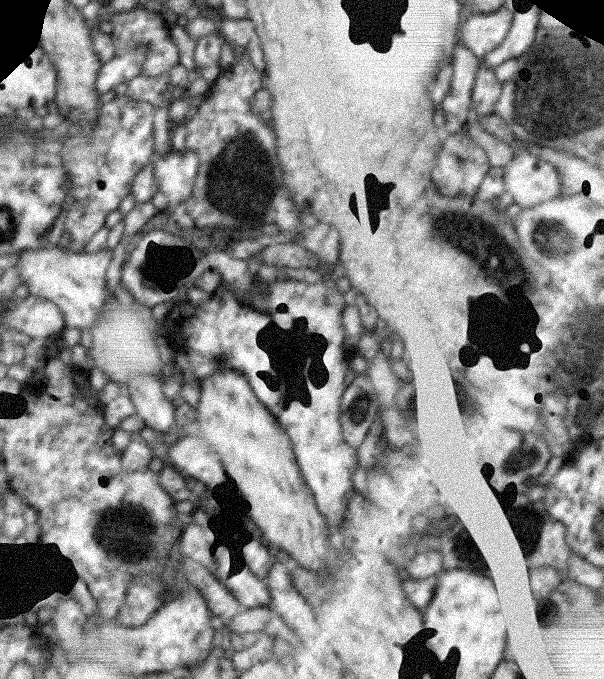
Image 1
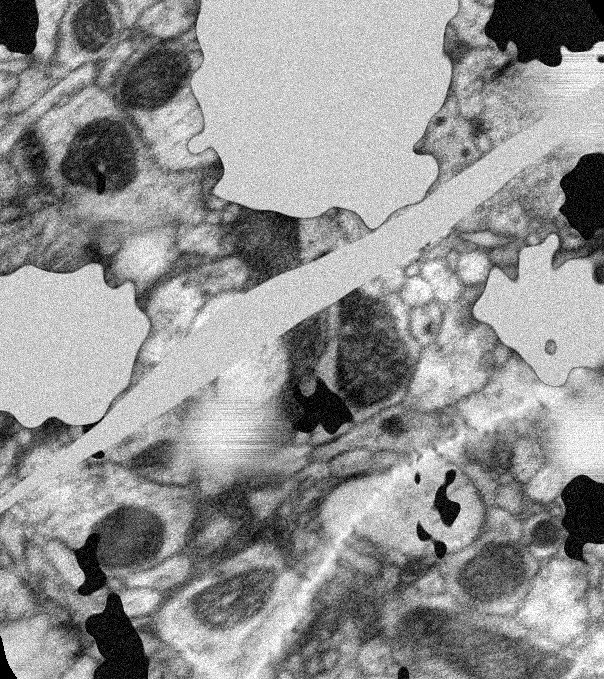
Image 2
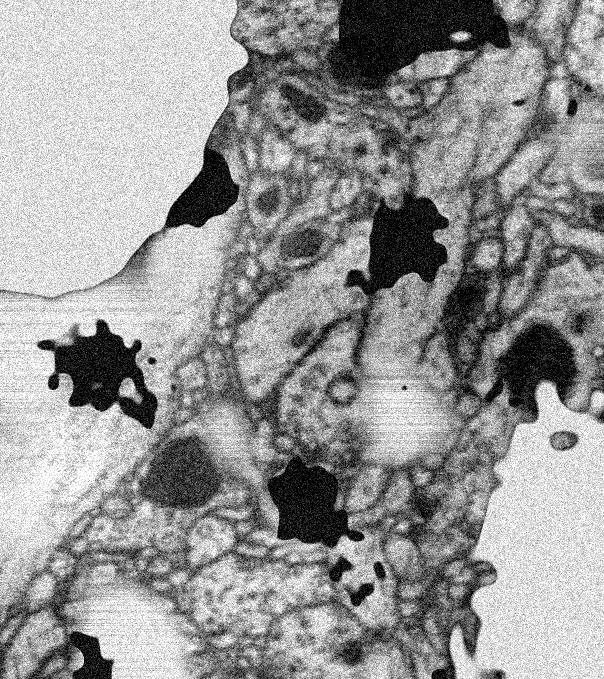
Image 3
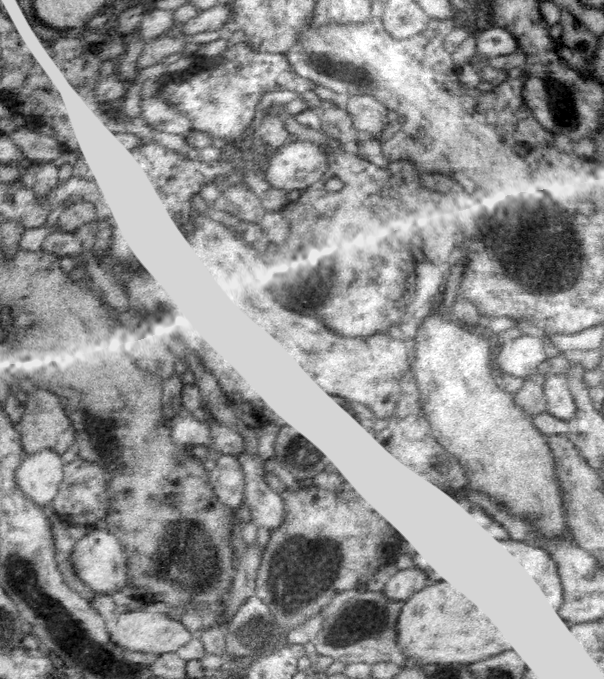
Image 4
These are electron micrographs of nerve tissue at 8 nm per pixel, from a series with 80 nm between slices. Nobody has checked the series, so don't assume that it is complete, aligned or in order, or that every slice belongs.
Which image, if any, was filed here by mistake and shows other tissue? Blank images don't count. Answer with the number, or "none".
2

